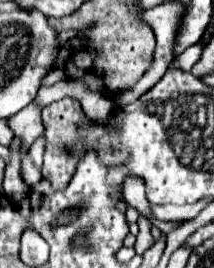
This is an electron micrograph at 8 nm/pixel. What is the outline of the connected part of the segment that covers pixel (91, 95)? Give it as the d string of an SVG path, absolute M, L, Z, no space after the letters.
M62 80L62 82L56 82L54 86L42 86L36 96L36 102L40 106L46 106L64 96L76 98L82 104L82 110L86 116L92 120L106 120L114 108L114 102L108 96L90 90L84 82L78 82L78 80Z

